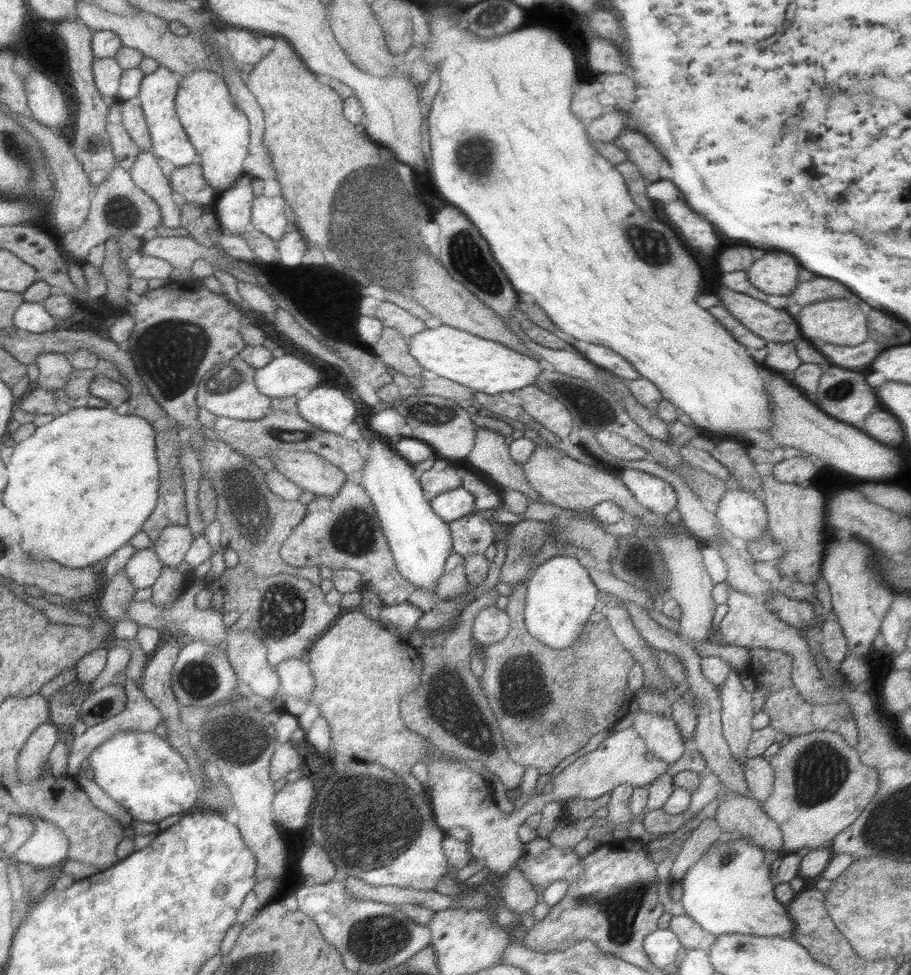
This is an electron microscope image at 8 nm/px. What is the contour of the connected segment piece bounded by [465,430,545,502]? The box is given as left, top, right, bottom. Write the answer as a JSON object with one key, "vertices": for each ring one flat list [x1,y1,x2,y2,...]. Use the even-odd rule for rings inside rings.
{"vertices":[[475,430,473,450,465,458,469,468,477,470,477,474,487,474,495,484,503,486,503,490,517,490,529,500,545,502,533,486,527,482,523,464,515,462,509,454,509,446,501,434,489,430]]}

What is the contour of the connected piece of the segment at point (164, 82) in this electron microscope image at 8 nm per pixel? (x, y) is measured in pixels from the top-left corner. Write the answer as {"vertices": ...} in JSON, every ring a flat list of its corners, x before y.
{"vertices":[[159,66,157,70,153,70,151,74,145,74,141,84,139,84,139,106,145,114,145,122,151,134,151,152,159,158,169,160,173,166,189,166,199,162,197,150,193,148,193,144,189,142,189,136,185,134,185,130,181,128,179,120,177,120,177,110,175,110,175,96,177,96,177,88,179,88,179,76,173,74,169,68]]}

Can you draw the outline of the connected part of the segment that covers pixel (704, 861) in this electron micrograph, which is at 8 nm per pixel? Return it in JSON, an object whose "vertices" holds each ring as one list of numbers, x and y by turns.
{"vertices":[[721,838,719,842,725,844,711,844,707,852,687,868,683,880,681,880,681,904,685,910,685,916,693,920,701,930,715,934,717,938,723,934,749,934,749,936,789,936,793,930,793,922,789,920,787,906,783,906,775,898,775,882,769,876,771,866,767,866,765,852,757,846,749,844,747,840,731,840]]}

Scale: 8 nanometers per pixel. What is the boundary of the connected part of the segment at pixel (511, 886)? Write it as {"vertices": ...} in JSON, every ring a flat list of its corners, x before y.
{"vertices":[[517,862,515,866,511,866,509,872,503,874,503,878,505,878,505,888,501,896,503,896,505,908,519,916,531,914,533,908,537,906,537,894,533,886,527,882,527,878,523,878]]}

